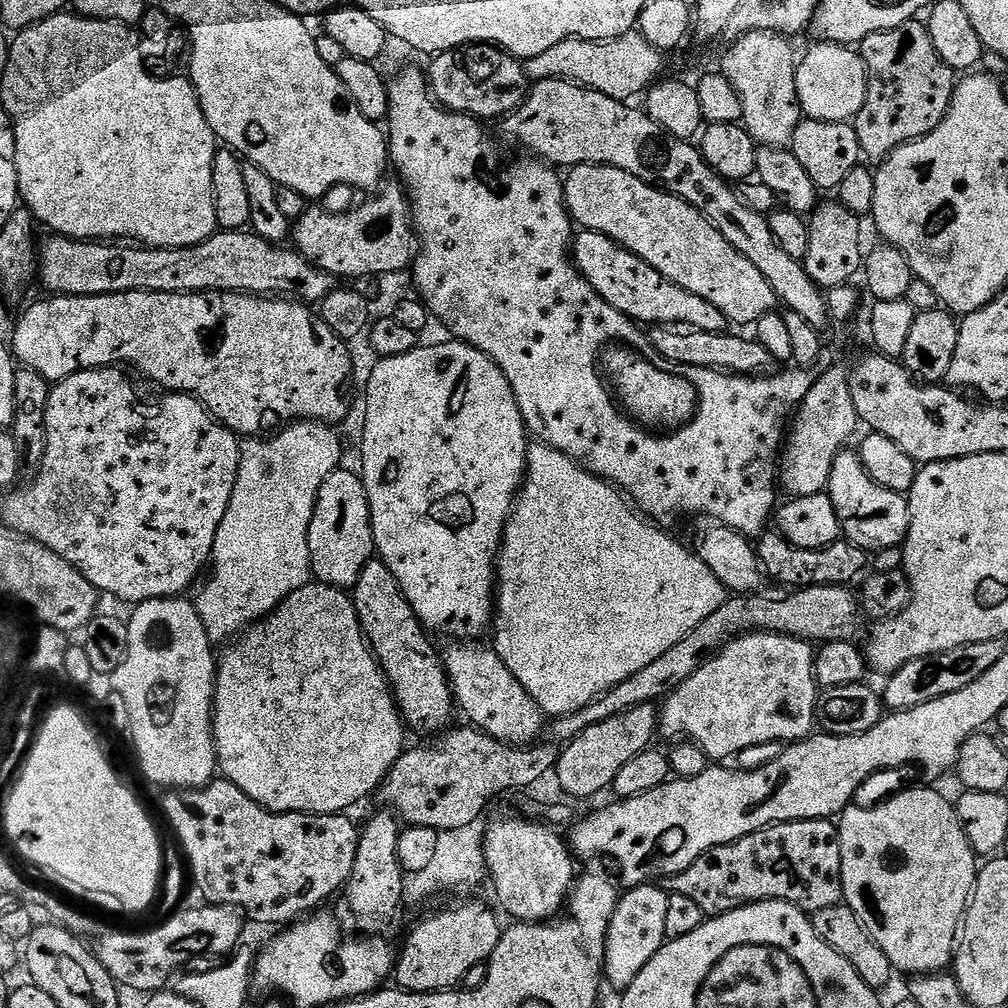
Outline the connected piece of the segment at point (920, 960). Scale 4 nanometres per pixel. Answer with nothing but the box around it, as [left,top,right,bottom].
[838,786,978,978]

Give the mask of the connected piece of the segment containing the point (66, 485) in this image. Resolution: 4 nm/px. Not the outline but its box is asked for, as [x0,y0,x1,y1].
[3,366,240,605]

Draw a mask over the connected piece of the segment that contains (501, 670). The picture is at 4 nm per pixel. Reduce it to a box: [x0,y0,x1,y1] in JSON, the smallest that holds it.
[443,642,545,746]

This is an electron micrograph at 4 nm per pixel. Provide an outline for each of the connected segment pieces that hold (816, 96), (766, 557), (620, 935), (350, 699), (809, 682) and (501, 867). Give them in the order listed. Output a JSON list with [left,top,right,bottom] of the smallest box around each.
[[796,42,868,124],[759,530,866,590],[604,883,669,988],[212,582,406,816],[658,632,817,762],[484,818,578,922]]

